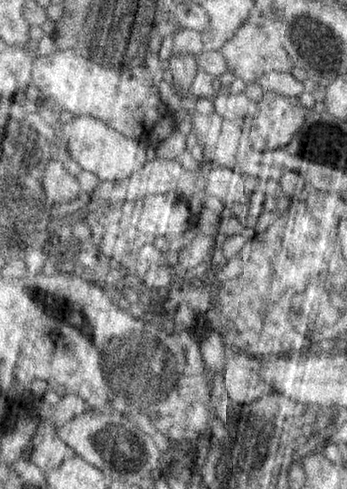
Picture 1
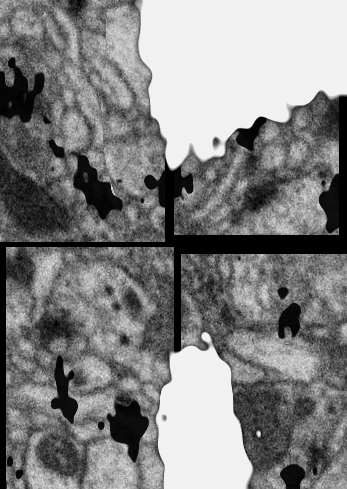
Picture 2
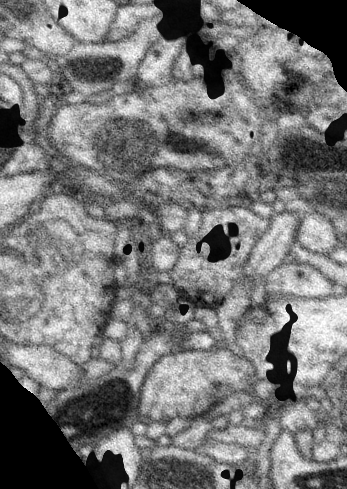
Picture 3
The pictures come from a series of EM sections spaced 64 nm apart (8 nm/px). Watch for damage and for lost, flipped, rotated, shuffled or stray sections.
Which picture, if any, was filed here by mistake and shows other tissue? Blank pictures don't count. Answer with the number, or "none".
none

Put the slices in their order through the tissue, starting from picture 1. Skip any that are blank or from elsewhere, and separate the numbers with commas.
1, 3, 2

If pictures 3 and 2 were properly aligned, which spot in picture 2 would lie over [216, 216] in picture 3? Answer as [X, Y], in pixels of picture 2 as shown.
[129, 188]

